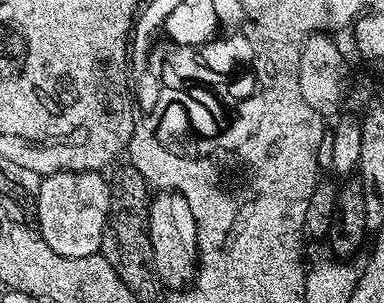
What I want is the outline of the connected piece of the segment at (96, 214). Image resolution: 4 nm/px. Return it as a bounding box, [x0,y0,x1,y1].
[35,172,110,257]

